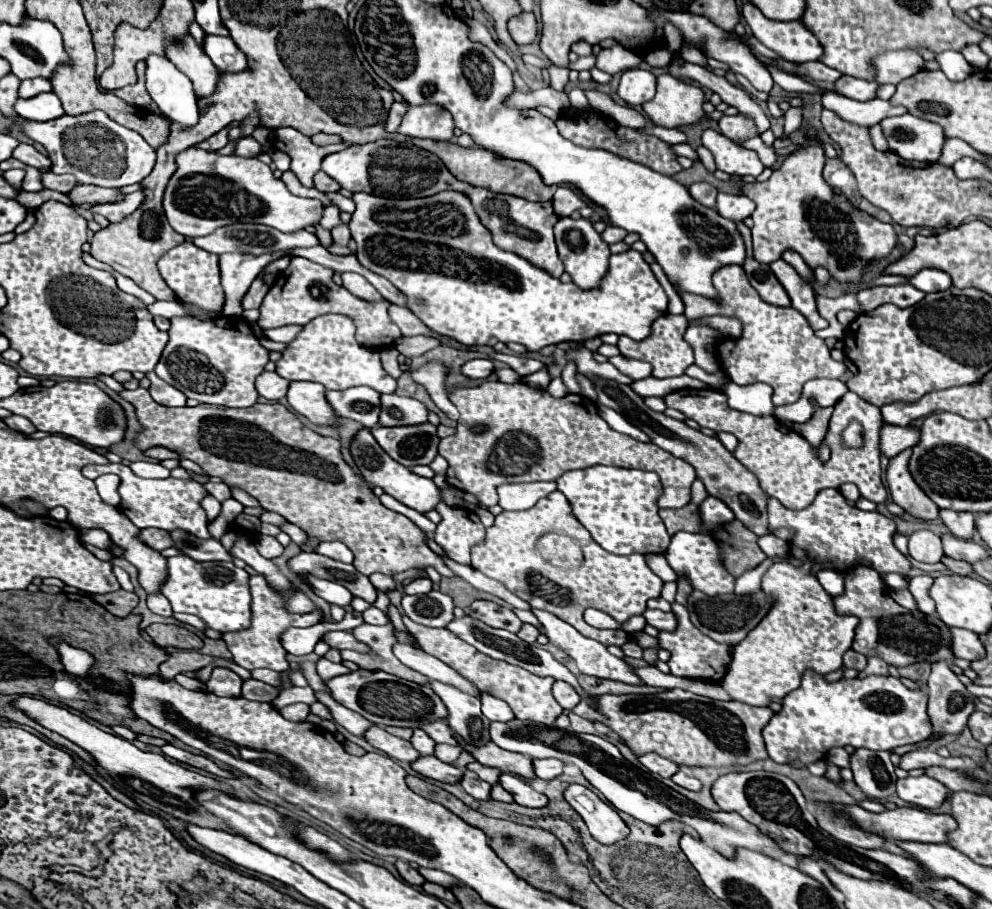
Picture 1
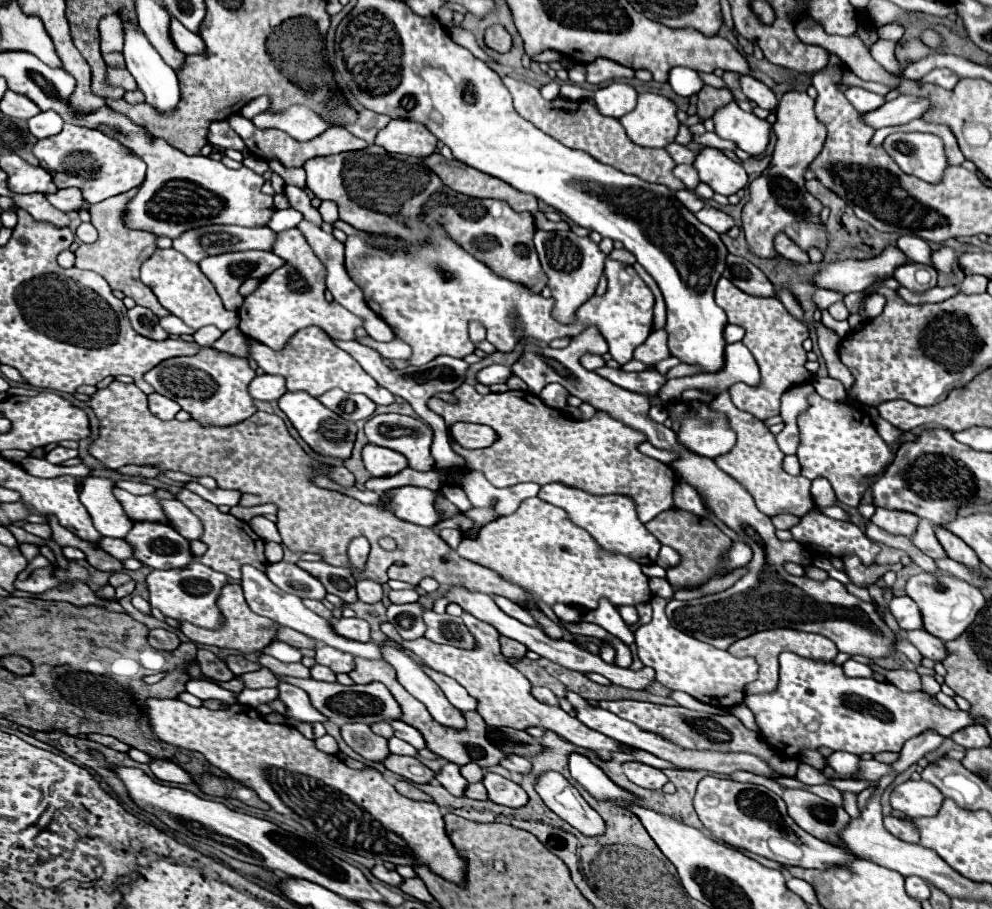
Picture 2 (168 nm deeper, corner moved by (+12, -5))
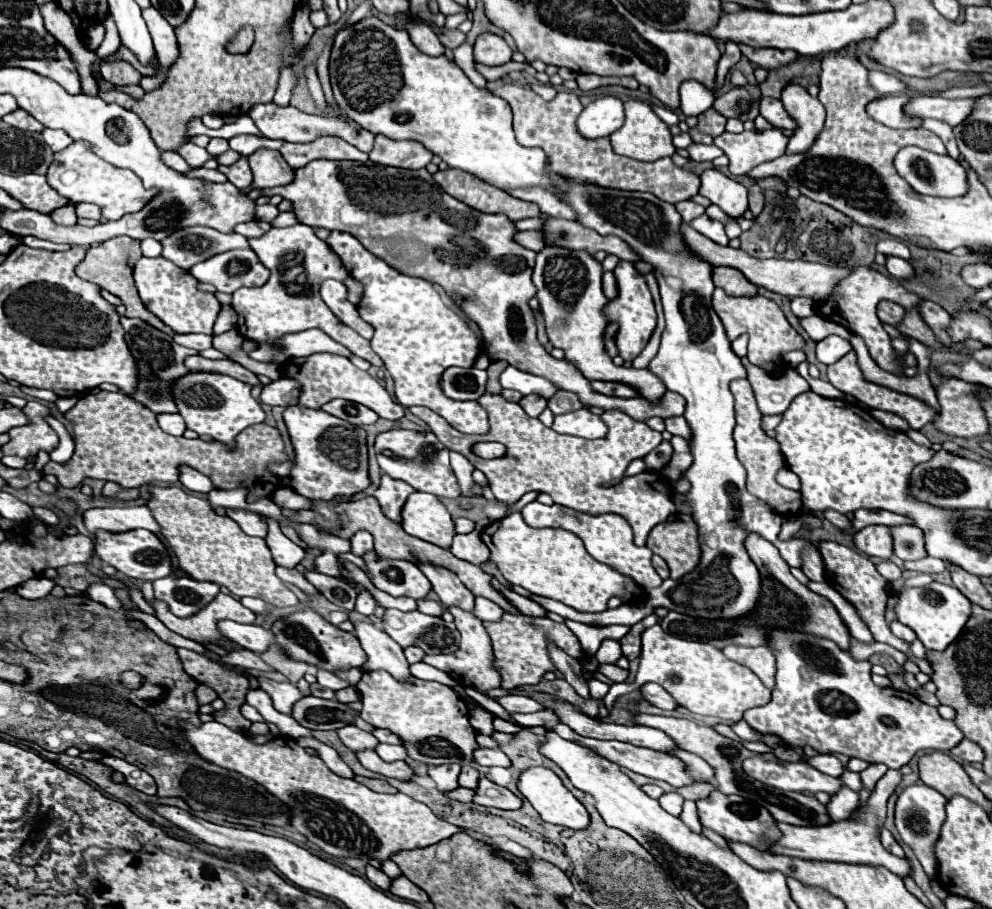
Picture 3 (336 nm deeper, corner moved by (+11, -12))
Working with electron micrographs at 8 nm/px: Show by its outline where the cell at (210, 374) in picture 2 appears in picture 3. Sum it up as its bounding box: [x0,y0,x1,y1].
[174,374,264,448]

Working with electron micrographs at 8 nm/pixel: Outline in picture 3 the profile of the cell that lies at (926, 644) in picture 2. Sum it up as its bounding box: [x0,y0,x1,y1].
[818,542,910,654]

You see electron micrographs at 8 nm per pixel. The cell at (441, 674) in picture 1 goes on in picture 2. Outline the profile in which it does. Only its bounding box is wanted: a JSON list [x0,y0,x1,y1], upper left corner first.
[241,567,383,659]

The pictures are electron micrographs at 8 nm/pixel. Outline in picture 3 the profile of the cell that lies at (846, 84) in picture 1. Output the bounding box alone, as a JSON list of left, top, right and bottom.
[868,94,922,128]

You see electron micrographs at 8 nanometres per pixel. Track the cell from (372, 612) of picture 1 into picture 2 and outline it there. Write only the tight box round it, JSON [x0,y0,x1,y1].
[331,617,371,641]

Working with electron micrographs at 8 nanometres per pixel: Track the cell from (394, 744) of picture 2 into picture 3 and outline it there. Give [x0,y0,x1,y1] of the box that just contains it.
[376,744,406,762]

